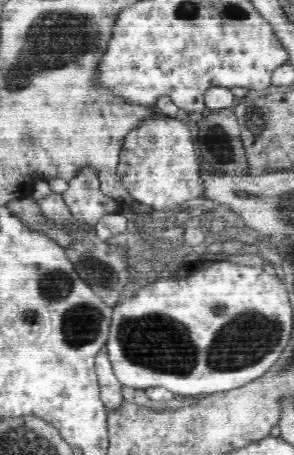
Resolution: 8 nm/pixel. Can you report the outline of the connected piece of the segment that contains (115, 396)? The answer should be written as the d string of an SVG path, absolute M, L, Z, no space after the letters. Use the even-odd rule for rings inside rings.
M106 349L98 353L96 359L98 380L101 385L102 401L105 402L109 411L120 411L122 405L127 403L124 400L124 384L118 380L112 367L110 354Z

